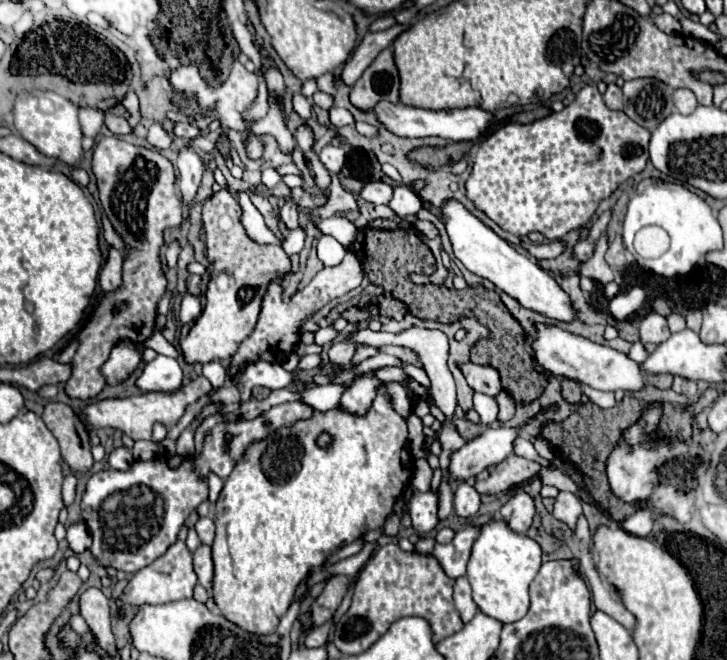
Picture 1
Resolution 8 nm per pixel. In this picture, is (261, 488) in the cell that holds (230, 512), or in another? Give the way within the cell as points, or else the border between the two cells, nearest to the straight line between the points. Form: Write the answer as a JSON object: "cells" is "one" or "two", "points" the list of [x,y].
{"cells":"one","points":[[238,515],[248,498]]}

